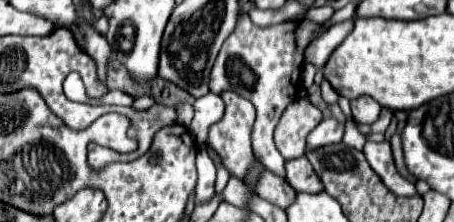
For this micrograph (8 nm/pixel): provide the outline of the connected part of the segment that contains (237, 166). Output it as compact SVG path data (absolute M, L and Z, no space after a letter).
M223 91L221 99L225 103L225 115L215 125L209 127L205 143L219 155L221 165L229 171L229 175L243 181L247 177L247 171L251 171L253 166L251 132L255 121L255 107L241 95L235 95L233 91Z

